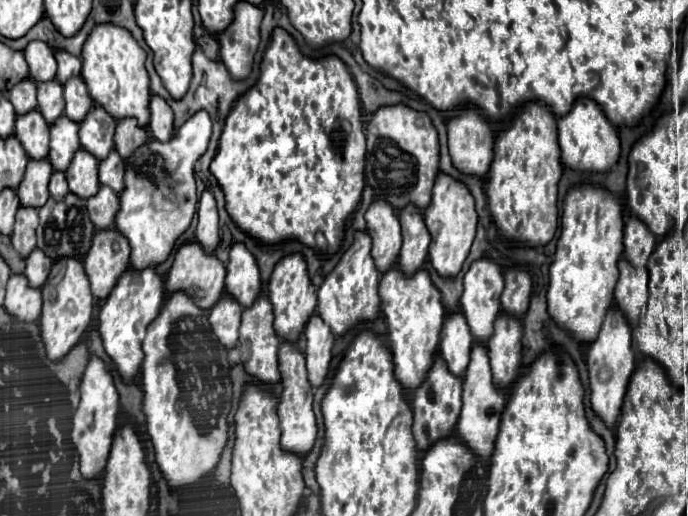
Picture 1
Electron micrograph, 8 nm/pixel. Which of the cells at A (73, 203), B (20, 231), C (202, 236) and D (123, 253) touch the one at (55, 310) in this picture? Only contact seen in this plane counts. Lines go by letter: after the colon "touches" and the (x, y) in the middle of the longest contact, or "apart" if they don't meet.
A: touches (70, 256)
B: apart
C: apart
D: touches (89, 281)

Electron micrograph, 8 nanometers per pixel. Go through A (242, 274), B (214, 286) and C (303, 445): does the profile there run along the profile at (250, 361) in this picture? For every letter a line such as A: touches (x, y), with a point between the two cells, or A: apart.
A: touches (254, 299)
B: apart
C: touches (278, 360)

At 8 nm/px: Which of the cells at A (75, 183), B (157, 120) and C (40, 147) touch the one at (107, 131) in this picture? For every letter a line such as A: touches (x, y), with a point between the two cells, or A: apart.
A: touches (90, 153)
B: apart
C: apart

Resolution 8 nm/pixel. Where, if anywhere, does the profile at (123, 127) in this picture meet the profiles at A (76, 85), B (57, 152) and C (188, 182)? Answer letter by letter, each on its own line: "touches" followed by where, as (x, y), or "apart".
A: apart
B: apart
C: touches (137, 146)

